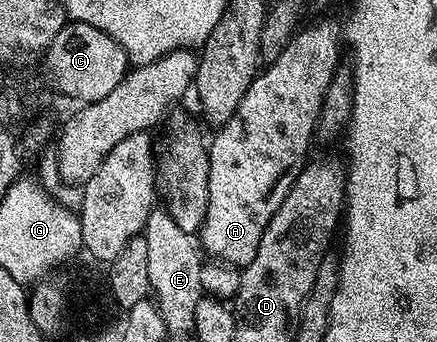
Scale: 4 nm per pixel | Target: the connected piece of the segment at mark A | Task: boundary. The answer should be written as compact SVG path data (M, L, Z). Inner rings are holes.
M339 22L320 23L305 31L297 30L280 56L267 64L253 79L230 121L226 121L215 132L216 136L210 139L207 144L210 197L204 223L198 232L199 246L207 254L209 251L212 257L239 269L254 261L254 253L258 253L258 241L262 241L262 233L266 225L270 225L270 217L274 217L274 213L278 213L278 205L286 201L286 193L290 193L298 173L309 158L308 142L313 142L326 89L335 76L336 67L342 62L340 47L342 27Z

